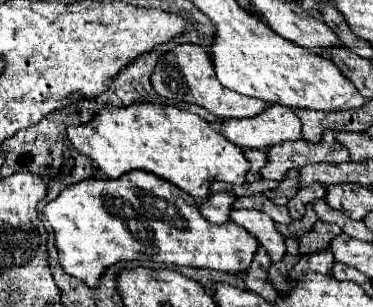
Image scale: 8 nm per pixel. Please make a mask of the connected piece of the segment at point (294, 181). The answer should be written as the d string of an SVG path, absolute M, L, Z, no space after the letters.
M289 171L285 175L283 181L279 181L279 187L277 189L271 189L271 191L265 191L265 195L275 201L277 205L285 205L293 195L295 195L295 189L299 189L299 179L297 179L297 171Z

